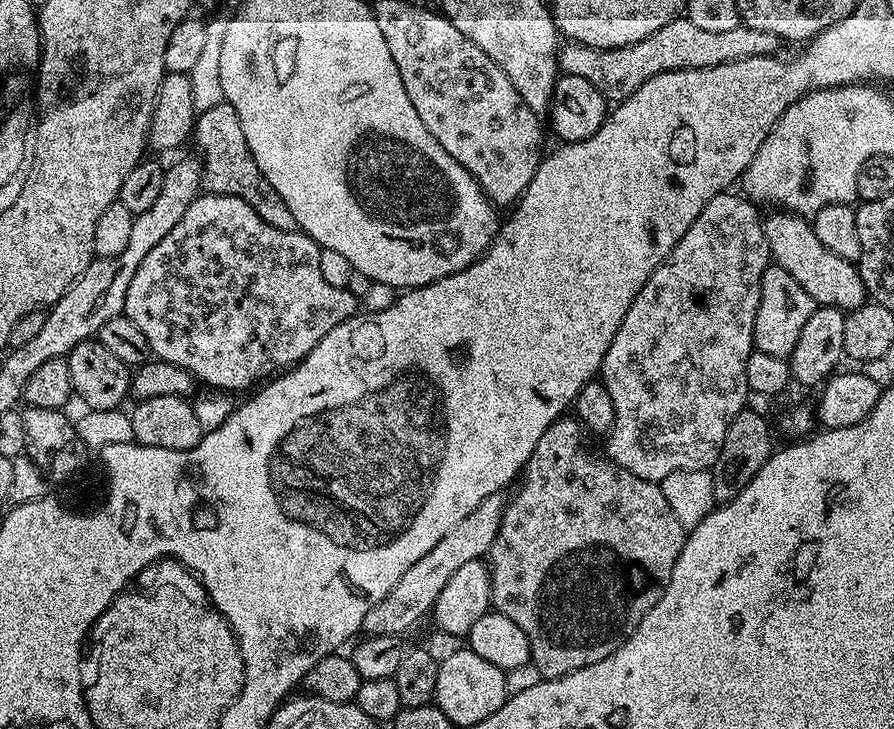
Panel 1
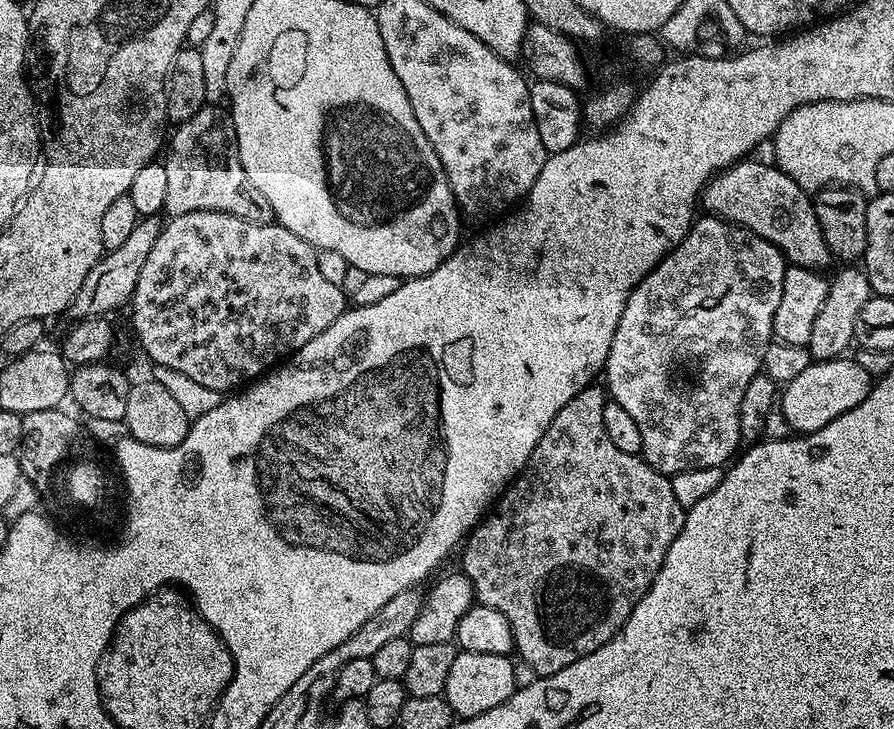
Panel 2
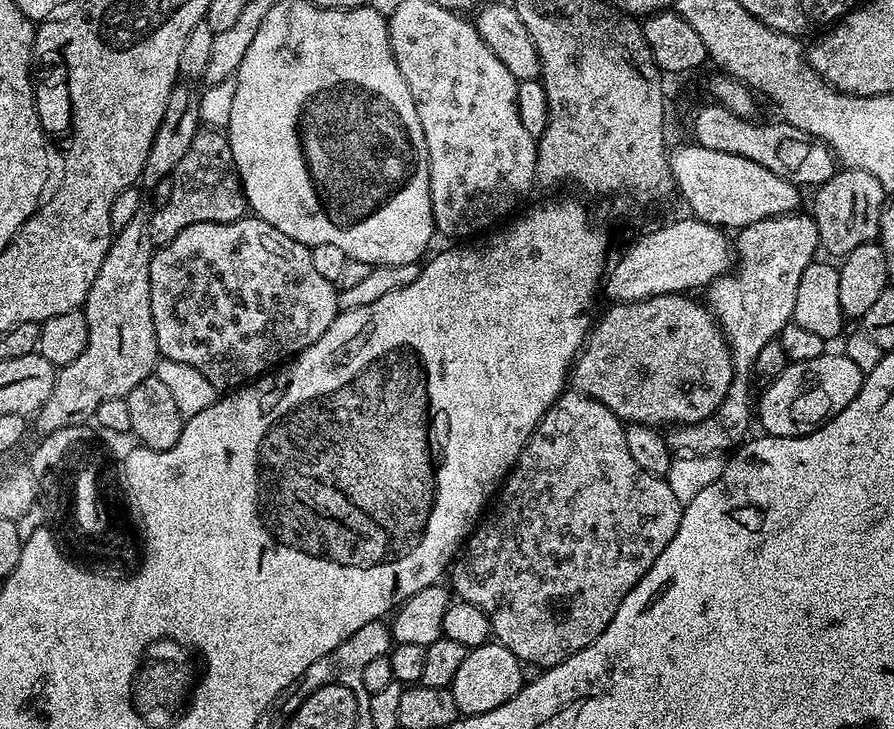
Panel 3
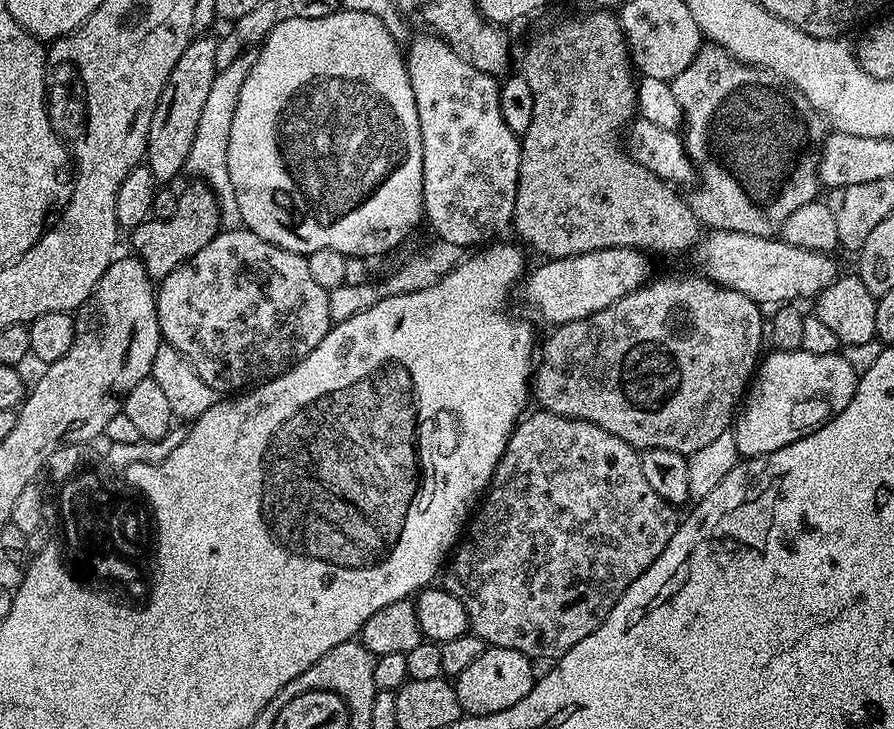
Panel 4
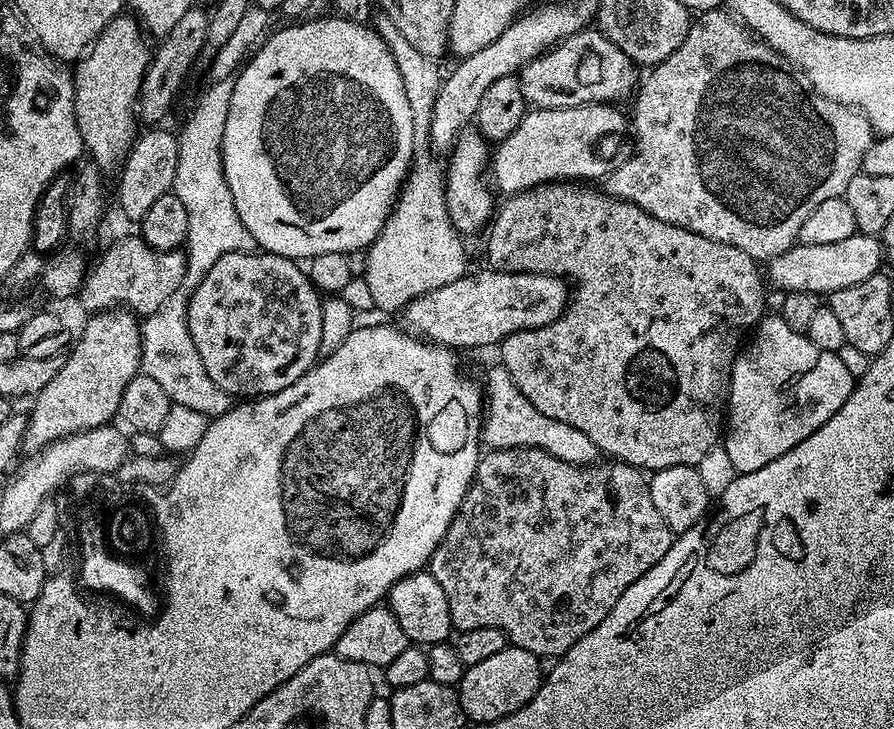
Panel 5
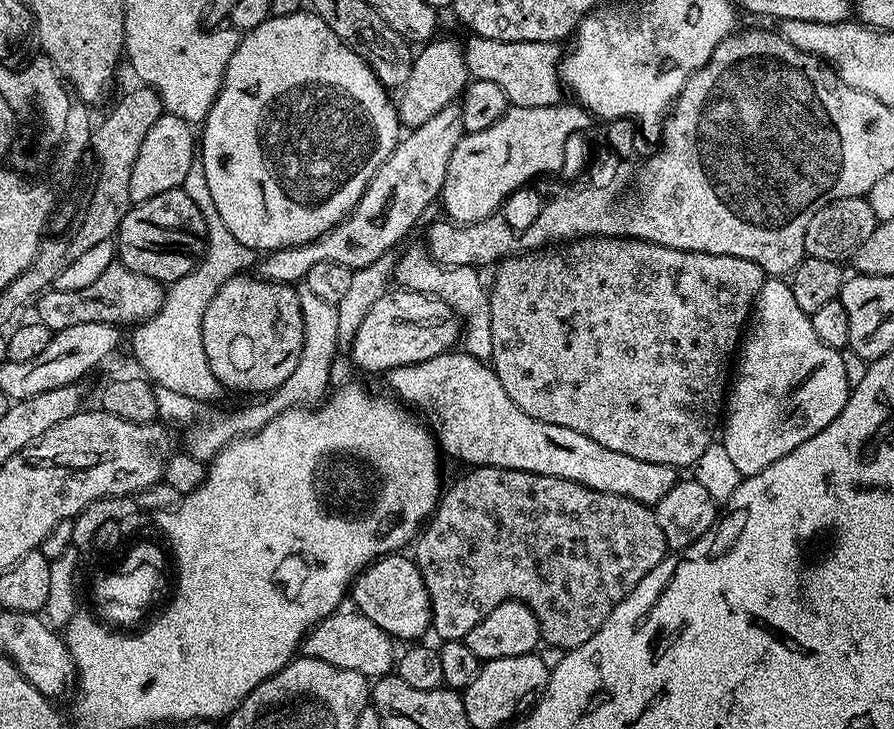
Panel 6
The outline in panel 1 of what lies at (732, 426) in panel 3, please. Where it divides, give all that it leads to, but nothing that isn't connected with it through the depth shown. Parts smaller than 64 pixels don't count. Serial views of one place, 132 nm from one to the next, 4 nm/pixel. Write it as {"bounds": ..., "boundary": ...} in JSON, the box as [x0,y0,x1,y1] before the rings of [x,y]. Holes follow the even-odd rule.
{"bounds":[599,191,770,482],"boundary":[[[735,191],[720,192],[694,218],[694,226],[682,234],[678,246],[666,257],[650,274],[646,286],[638,290],[638,298],[626,310],[626,318],[622,318],[622,326],[618,326],[618,334],[614,334],[614,342],[610,342],[610,350],[606,350],[604,365],[600,367],[599,379],[603,380],[606,390],[610,390],[610,398],[614,398],[614,422],[612,429],[606,434],[608,440],[603,451],[609,460],[618,466],[630,470],[630,474],[638,474],[638,478],[646,478],[659,482],[666,478],[666,474],[674,474],[678,470],[711,469],[712,463],[718,458],[722,450],[722,442],[726,438],[726,430],[730,430],[730,422],[734,422],[737,414],[749,403],[750,393],[746,382],[746,360],[754,351],[754,318],[758,314],[758,304],[762,294],[763,275],[766,274],[770,263],[768,239],[764,233],[762,212],[753,201],[737,194]]]}

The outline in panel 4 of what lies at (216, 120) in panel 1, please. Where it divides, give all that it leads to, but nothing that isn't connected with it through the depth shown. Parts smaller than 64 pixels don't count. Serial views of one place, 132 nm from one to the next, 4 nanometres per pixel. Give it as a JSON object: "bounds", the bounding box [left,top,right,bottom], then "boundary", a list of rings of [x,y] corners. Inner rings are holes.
{"bounds":[131,182,222,282],"boundary":[[[192,182],[185,192],[178,195],[178,210],[174,210],[174,218],[157,220],[149,218],[142,226],[131,229],[131,251],[144,263],[148,275],[159,282],[171,274],[179,264],[185,264],[191,256],[198,254],[206,242],[210,242],[222,231],[220,223],[220,207],[212,189],[203,182]]]}

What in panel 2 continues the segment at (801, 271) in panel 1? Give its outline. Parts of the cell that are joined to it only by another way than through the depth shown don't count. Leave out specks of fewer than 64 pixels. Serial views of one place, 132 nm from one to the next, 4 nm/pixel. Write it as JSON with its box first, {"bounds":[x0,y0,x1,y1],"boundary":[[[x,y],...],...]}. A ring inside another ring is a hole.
{"bounds":[702,158,830,270],"boundary":[[[745,158],[736,164],[731,164],[726,171],[712,177],[712,181],[704,187],[702,193],[702,208],[705,213],[719,216],[730,224],[749,228],[754,234],[766,238],[779,252],[784,254],[789,265],[798,268],[814,268],[824,270],[830,261],[830,253],[826,246],[826,238],[822,238],[822,226],[818,226],[816,205],[813,197],[794,182],[794,178],[777,168],[775,163],[763,164],[757,158]]]}

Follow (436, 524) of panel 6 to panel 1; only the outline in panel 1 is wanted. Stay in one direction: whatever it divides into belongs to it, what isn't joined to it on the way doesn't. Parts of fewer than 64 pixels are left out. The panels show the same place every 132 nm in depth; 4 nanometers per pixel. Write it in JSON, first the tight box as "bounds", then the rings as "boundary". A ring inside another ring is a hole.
{"bounds":[486,418,686,680],"boundary":[[[561,418],[550,425],[546,434],[542,434],[542,438],[538,438],[534,454],[530,454],[527,464],[524,465],[522,479],[519,481],[520,489],[510,496],[504,505],[498,534],[486,557],[488,573],[492,579],[492,608],[506,614],[506,618],[511,618],[526,633],[532,655],[530,663],[538,666],[541,677],[546,680],[561,680],[571,672],[594,666],[594,662],[602,662],[602,658],[614,654],[614,650],[618,650],[627,642],[630,634],[638,630],[644,615],[659,602],[660,595],[672,581],[674,566],[678,562],[678,554],[682,554],[686,535],[682,522],[674,518],[674,510],[670,510],[670,502],[666,502],[666,494],[662,494],[659,483],[638,478],[638,474],[630,474],[630,470],[618,466],[613,460],[609,460],[607,455],[583,448],[580,445],[580,432],[582,433],[582,425],[579,420]]]}

